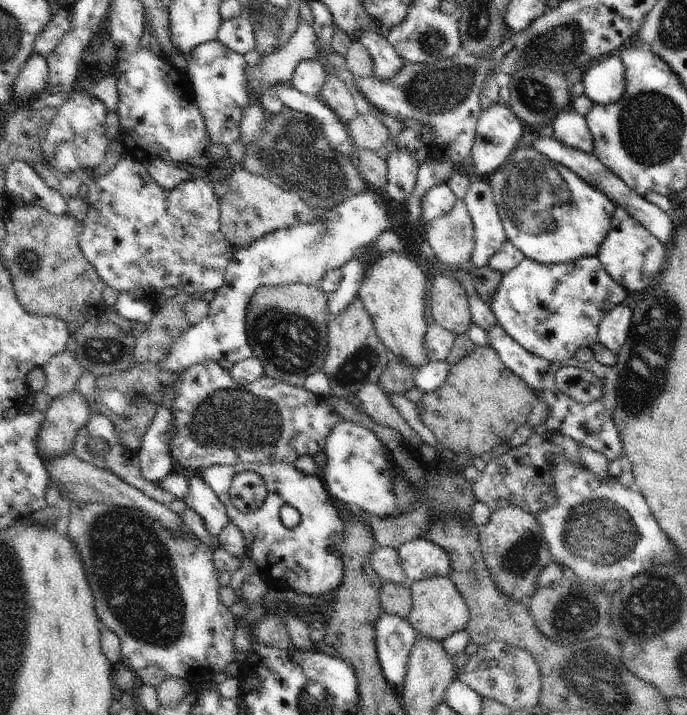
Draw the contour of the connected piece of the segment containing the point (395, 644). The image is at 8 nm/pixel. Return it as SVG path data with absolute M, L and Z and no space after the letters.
M384 612L376 622L375 632L378 659L384 676L400 698L404 692L408 655L419 633L407 619Z

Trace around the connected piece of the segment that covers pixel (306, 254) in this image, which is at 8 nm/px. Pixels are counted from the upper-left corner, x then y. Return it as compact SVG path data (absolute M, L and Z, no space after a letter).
M366 190L334 208L324 209L318 220L270 232L235 251L228 262L224 284L215 290L216 296L209 302L206 316L171 342L166 360L160 362L162 369L180 374L200 360L228 360L236 364L250 358L253 350L248 342L244 317L256 290L264 285L292 283L318 287L327 274L343 267L363 249L374 246L383 232L394 228L389 202L381 194Z

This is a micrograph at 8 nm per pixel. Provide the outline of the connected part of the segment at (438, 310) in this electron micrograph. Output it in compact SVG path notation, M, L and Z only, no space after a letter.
M456 270L444 271L435 276L430 282L432 296L430 296L430 314L435 322L454 332L456 335L465 333L471 325L471 310L468 300L468 292L460 278L456 278Z

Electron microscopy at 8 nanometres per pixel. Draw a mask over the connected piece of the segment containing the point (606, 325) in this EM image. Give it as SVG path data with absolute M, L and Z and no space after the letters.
M620 303L613 308L600 321L597 330L597 341L618 354L624 346L624 341L628 338L628 331L631 329L633 311Z

